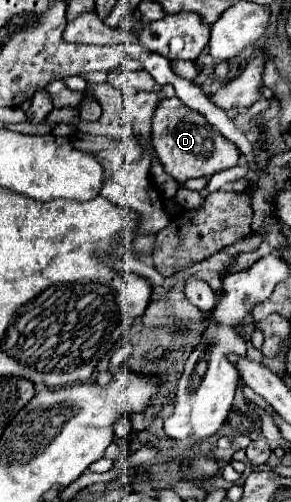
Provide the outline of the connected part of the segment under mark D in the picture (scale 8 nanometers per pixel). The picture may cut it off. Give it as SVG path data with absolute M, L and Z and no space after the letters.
M177 97L161 103L153 117L153 149L165 173L169 173L177 183L185 183L193 177L215 175L223 169L235 167L239 161L239 149L219 135L201 113L191 111Z

